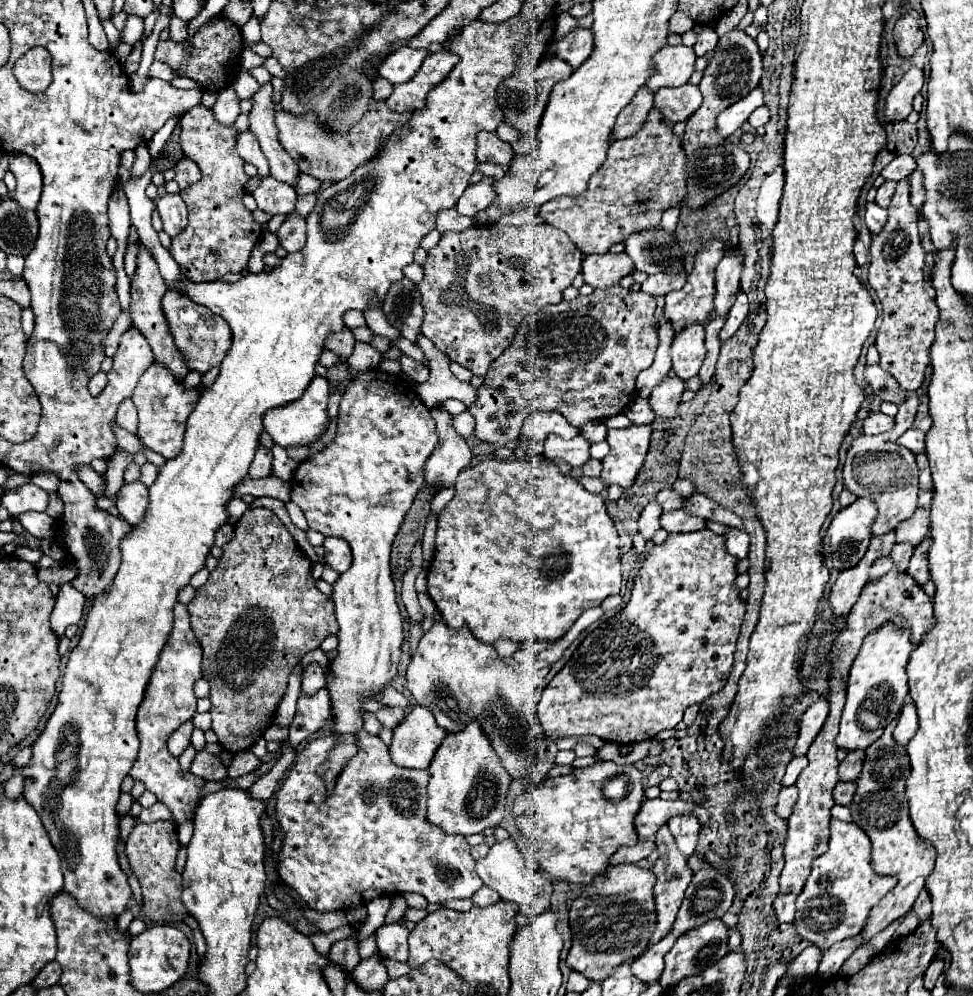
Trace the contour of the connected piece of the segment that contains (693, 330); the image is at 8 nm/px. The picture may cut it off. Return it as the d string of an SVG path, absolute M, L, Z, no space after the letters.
M692 322L684 326L680 332L674 332L670 356L672 356L672 370L678 374L678 378L688 380L696 376L706 356L704 326L698 322Z

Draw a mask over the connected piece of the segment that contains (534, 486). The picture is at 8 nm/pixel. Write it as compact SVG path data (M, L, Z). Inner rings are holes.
M542 458L536 464L526 460L484 460L472 468L464 468L458 474L456 494L438 516L436 556L428 568L428 594L450 628L458 630L462 624L468 624L470 632L484 644L494 644L498 638L506 638L516 644L528 640L554 642L572 628L582 612L598 608L608 596L616 596L620 592L620 576L620 540L600 494L588 492L578 478L562 476L558 466L548 458Z

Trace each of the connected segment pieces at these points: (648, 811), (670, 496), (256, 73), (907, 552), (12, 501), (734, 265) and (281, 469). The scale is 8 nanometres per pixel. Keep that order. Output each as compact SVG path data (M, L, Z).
M662 798L644 800L640 812L636 814L636 832L638 832L640 840L654 838L656 830L676 814L694 814L696 816L696 802L694 800L670 802L670 800L662 800Z
M666 486L664 490L658 492L658 502L660 502L660 506L662 506L664 512L676 510L676 508L682 508L682 506L684 506L684 498L678 496L678 494L672 490L672 486Z
M240 66L240 70L247 71L249 74L251 74L257 82L260 84L260 86L263 86L264 84L268 83L272 79L272 75L264 68L264 66L255 67L250 70L245 70L244 67Z
M894 544L892 552L890 552L894 566L900 566L900 564L902 564L902 568L904 568L904 566L908 564L910 556L912 556L912 550L914 550L914 546L908 546L908 544Z
M28 482L22 484L18 488L6 490L2 496L2 506L10 512L12 518L36 510L36 512L44 512L48 506L48 494L44 490L40 490L36 484Z
M734 250L732 254L724 254L716 268L716 296L714 296L714 310L708 316L708 322L726 316L736 300L740 290L740 252Z
M278 444L272 446L272 454L274 454L274 470L272 472L278 478L282 478L282 480L290 480L298 464L294 460L290 460L288 454L286 454L286 450L282 446L278 446Z

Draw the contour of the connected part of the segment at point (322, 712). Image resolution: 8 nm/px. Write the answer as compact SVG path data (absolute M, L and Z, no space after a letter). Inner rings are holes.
M320 690L314 696L300 694L298 708L296 708L296 714L290 726L290 736L288 736L290 748L296 748L304 738L320 730L330 718L332 718L332 698L328 690Z

